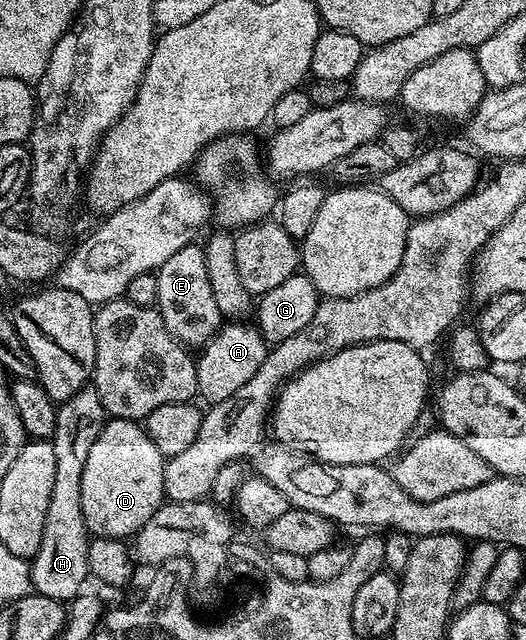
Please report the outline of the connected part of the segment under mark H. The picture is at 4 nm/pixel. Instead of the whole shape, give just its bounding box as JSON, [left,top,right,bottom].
[30,384,105,603]

